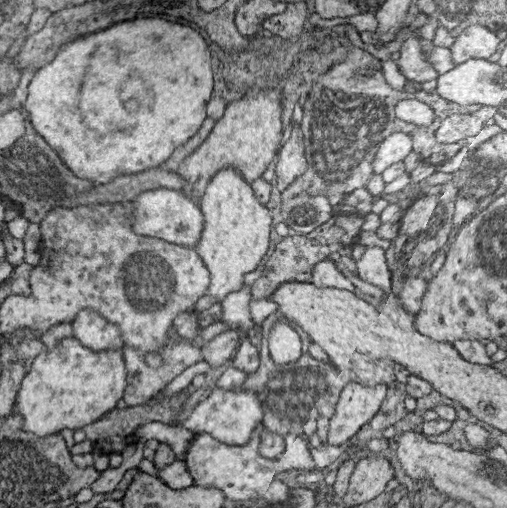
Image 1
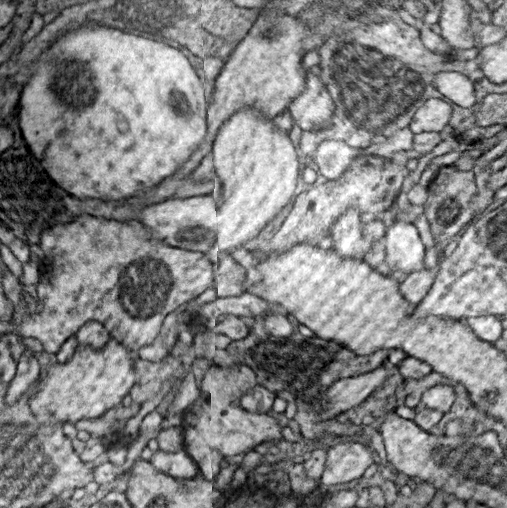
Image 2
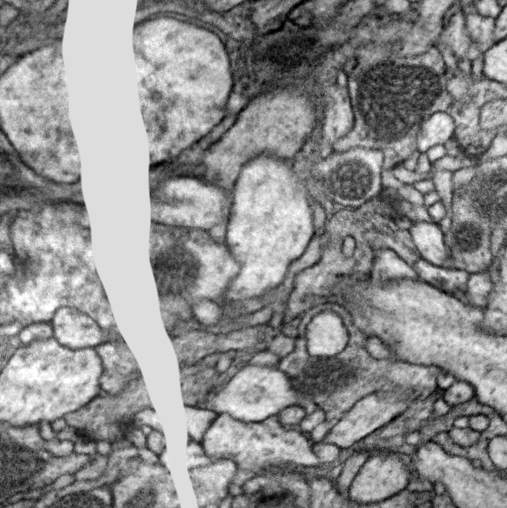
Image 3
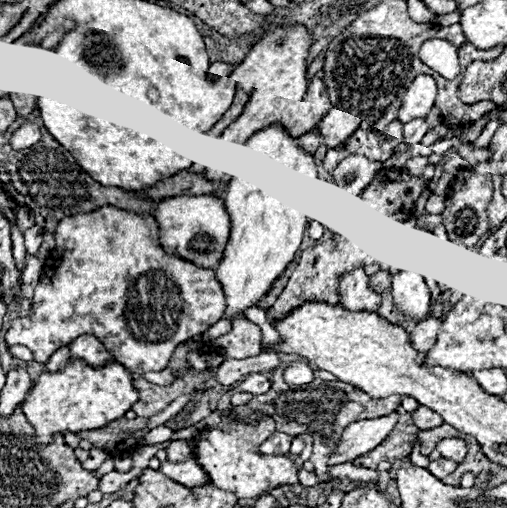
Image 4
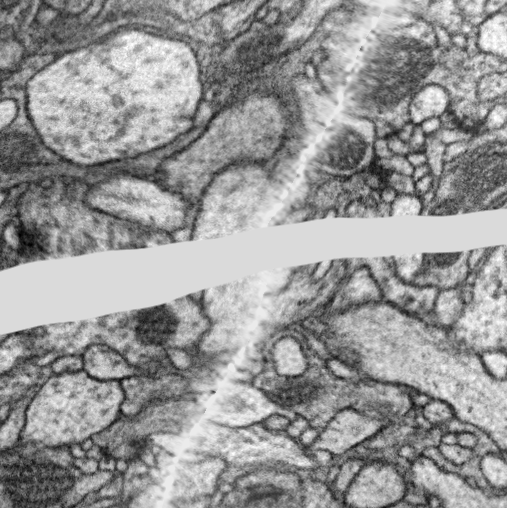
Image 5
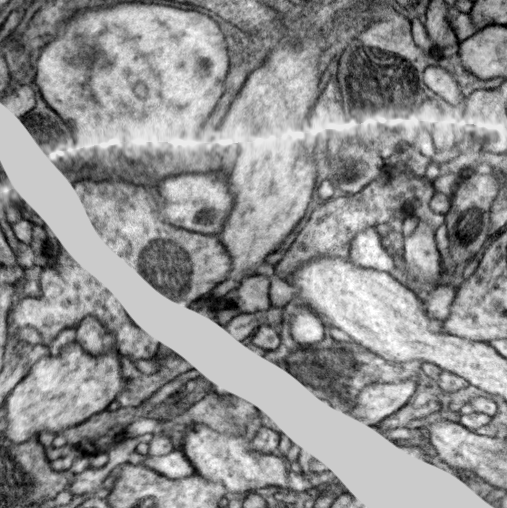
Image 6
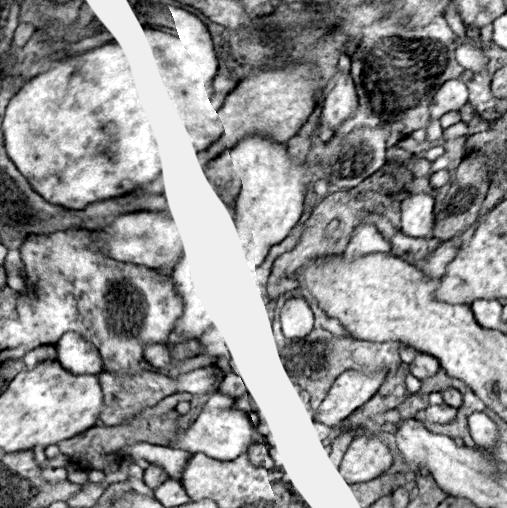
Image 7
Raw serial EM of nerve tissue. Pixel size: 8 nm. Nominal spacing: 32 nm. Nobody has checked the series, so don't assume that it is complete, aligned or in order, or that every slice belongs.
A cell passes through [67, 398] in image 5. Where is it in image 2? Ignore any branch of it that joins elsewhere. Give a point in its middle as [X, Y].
[91, 383]

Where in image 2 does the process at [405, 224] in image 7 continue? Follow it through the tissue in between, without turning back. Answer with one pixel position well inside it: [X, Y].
[405, 250]

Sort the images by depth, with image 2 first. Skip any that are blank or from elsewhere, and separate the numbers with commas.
2, 4, 6, 1, 7, 3, 5

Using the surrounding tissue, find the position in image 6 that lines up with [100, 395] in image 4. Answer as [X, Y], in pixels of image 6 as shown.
[90, 384]

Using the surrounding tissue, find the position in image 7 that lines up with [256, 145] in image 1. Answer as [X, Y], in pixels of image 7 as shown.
[288, 103]

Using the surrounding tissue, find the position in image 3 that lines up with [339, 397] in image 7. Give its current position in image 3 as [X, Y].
[360, 418]

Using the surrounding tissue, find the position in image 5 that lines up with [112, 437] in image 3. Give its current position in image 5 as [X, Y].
[128, 455]

